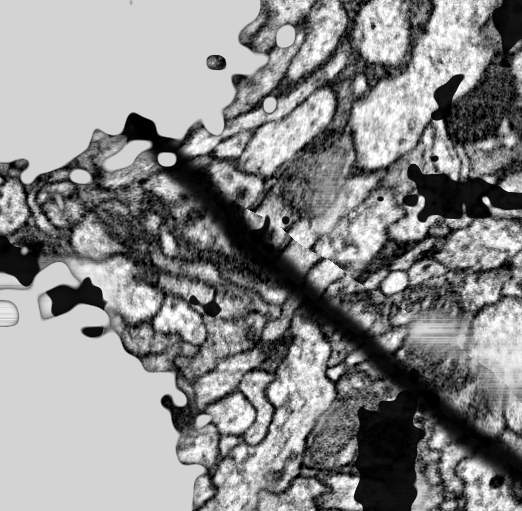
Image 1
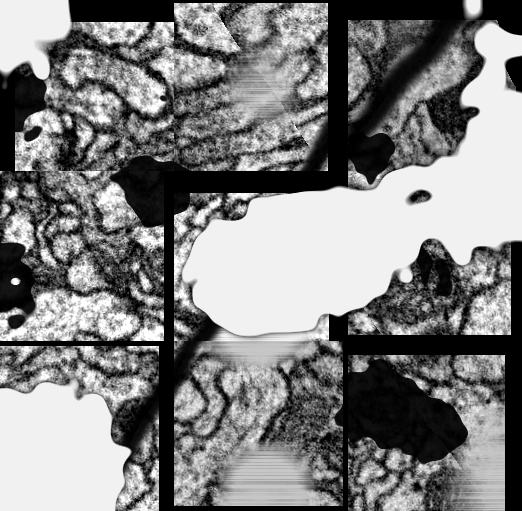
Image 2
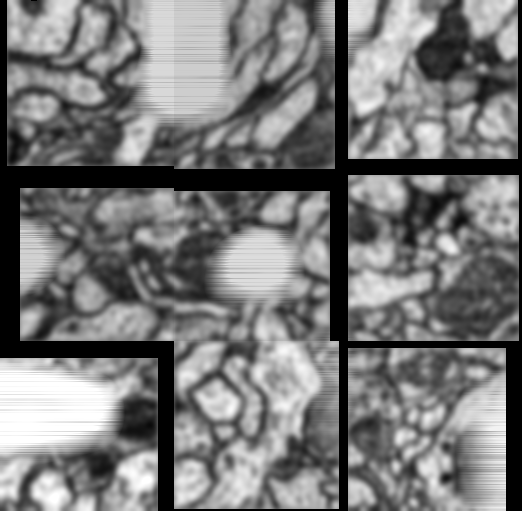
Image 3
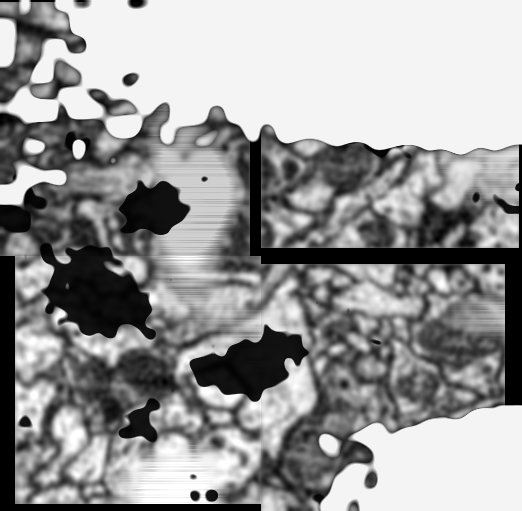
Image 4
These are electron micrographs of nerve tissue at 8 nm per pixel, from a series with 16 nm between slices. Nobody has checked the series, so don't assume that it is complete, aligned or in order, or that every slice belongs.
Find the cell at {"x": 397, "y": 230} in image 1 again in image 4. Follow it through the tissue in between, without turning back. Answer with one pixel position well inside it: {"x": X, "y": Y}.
{"x": 462, "y": 175}

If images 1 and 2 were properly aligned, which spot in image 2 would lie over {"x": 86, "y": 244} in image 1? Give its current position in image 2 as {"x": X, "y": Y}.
{"x": 78, "y": 278}

